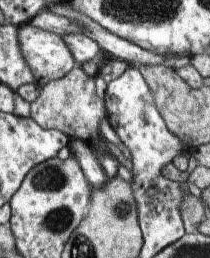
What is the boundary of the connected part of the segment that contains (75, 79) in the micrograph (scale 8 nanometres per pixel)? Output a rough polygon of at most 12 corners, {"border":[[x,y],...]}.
{"border":[[76,66],[30,104],[44,129],[88,142],[101,133],[96,77]]}

